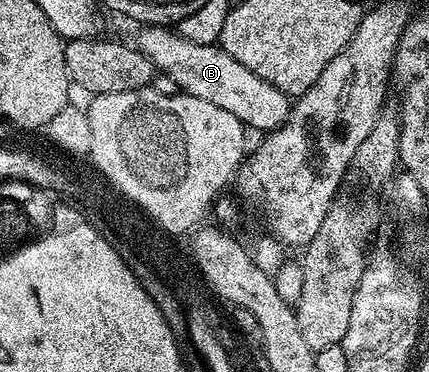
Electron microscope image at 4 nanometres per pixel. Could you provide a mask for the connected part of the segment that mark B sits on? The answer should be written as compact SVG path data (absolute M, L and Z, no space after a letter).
M146 25L140 31L142 33L138 35L137 41L135 40L135 48L143 55L147 55L147 59L151 59L151 63L160 72L170 76L178 84L180 92L191 95L195 99L207 99L207 103L215 103L215 107L223 107L231 111L235 119L239 119L242 125L250 130L272 131L288 121L291 98L283 91L279 91L279 87L267 83L267 79L259 79L255 71L247 71L247 67L243 67L239 59L227 55L227 51L221 48L220 44L191 43L191 39L182 37L180 32L163 25Z

